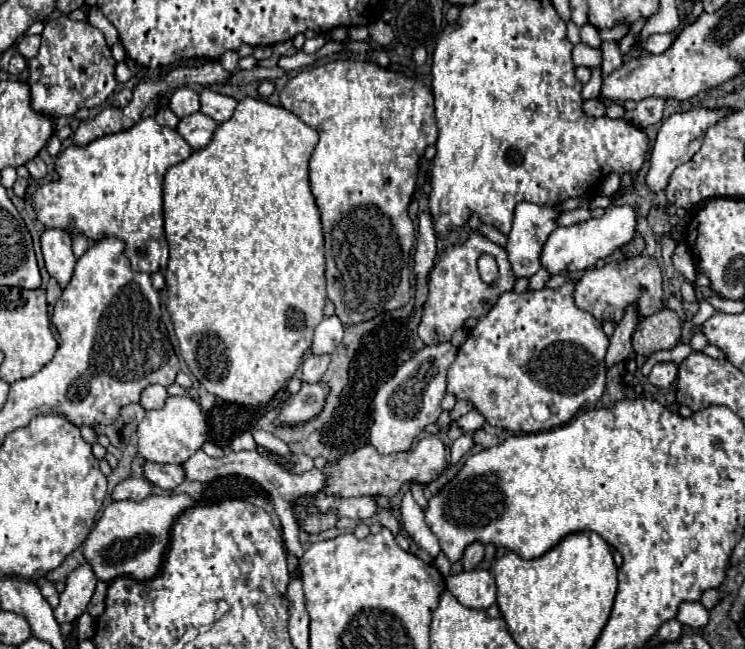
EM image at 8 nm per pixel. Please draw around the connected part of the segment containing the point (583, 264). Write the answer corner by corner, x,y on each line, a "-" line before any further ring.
611,206
605,210
601,218
589,218
587,222
579,222
573,226
559,226
543,246
541,264
551,272
559,274
561,270
577,272
595,266
597,260
611,256
615,250
623,248
637,234
637,206

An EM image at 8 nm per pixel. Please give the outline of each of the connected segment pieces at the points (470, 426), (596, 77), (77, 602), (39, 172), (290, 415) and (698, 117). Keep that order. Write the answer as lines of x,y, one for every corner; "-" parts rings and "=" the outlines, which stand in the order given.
471,410
469,414
465,414
465,416
461,416
459,420
453,421
454,428
461,428
461,430
465,430
465,432
475,432
475,430
479,430
483,424
485,424
485,416
483,416
479,410
=
594,68
589,82
582,87
581,96
584,100
597,98
600,95
603,78
601,76
601,69
=
87,562
77,566
69,574
69,578
65,582
65,590
61,594
61,602
53,610
59,624
73,622
85,612
85,608
87,608
87,604
89,604
89,600
91,600
91,596
95,592
97,582
99,580
97,580
91,564
87,564
=
35,156
33,160
27,162
27,170
29,170
31,178
35,178
35,180
43,180
47,176
47,164
39,156
=
303,384
303,388
295,396
291,396
291,400
285,404
285,408
283,408
281,416
277,418
277,422
299,424
299,422
311,420
323,408
327,392
329,392
327,386
=
695,108
695,110
689,110
689,112
683,112
683,114
673,114
669,116
663,126
659,128
657,132
657,138
655,138
655,144
653,144
653,150
651,150
651,158
649,158
649,172
645,176
645,184
651,192
661,192
667,188
669,184
669,176
671,172
693,158
693,154
701,148
701,142
703,142
703,136
705,136
705,130
707,126
713,126
717,120
721,120
725,114
729,114
729,110
705,110
705,108

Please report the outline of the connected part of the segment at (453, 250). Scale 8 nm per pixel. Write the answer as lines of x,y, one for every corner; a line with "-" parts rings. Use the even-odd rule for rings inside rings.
471,230
463,244
447,246
443,250
443,254
439,256
437,264
433,266
433,270
429,274
429,296
423,304
423,316
421,316
421,324
417,330
419,338
427,346
449,342
457,328
463,328
463,324
469,318
483,318
495,306
495,300
503,292
513,290
513,286
515,286
515,276
511,276
511,264
507,260
507,252
499,244
495,244
487,236
483,236
479,230
-
481,254
491,254
497,260
499,278
493,286
487,286
479,278
477,260

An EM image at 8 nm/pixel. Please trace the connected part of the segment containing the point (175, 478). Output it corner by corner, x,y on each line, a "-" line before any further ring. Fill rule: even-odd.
145,462
143,464
143,476
159,486
161,490
175,490
185,478
183,468
175,464
157,464
157,462

